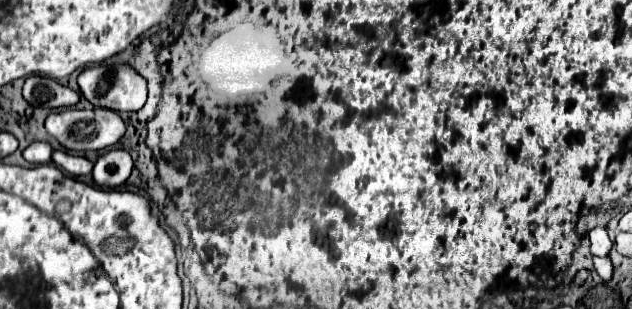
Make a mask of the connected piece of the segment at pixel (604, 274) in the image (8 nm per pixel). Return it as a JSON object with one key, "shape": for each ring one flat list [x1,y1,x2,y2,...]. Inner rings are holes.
{"shape":[[593,256,593,264,595,264,597,274,599,274,605,282,609,282,609,280,611,280,611,274,613,274,613,266,611,266,609,256,605,256,605,258,597,258,597,256]]}

